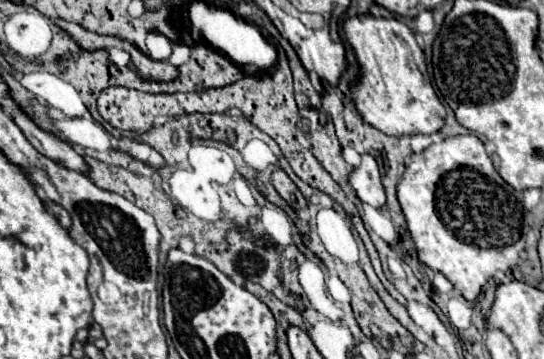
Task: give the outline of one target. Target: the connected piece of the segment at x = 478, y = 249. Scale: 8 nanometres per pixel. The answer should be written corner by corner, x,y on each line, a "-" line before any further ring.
458,135
446,137
432,143
420,155
412,155
406,165
404,177
398,183
398,201
408,221
408,231
414,237
418,259
434,271
446,275
446,279
460,289
468,301
476,301
482,293
482,287
496,271
508,271
516,267
520,251
520,225
522,209
514,195
514,189
498,175
490,155
484,149
484,143
476,135

